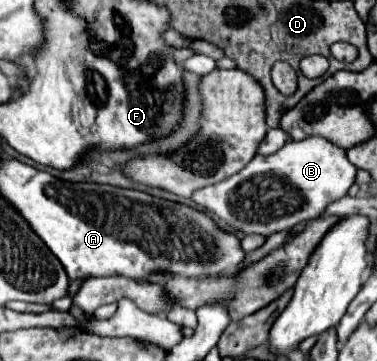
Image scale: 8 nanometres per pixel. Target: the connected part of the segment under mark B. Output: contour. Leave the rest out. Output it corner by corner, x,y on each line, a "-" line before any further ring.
311,136
311,138
299,140
299,142
287,142
281,150
277,150
271,156
257,154
241,172
237,172
235,176
231,176
223,182
197,190
191,196
191,200
193,200
195,208
213,216
215,222
225,230
233,230
237,234
269,236
269,234
293,228
295,224
299,224
299,220
319,218
319,212
323,212
323,208
327,208
327,204
347,196
347,190
355,182
355,174
357,174
357,168
347,160
347,150
339,148
333,142
327,142
321,136

